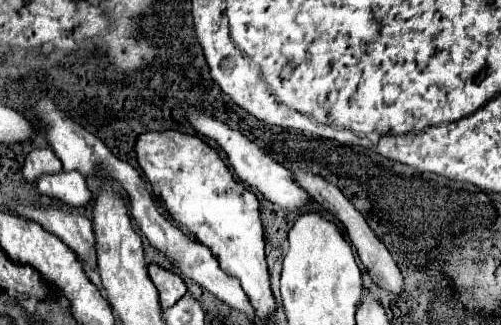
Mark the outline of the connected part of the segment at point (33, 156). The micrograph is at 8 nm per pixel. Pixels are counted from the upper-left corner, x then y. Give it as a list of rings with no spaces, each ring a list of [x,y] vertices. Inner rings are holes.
[[[34,149],[26,157],[26,163],[24,163],[24,171],[22,173],[24,173],[24,179],[28,183],[36,183],[42,175],[60,173],[60,171],[62,171],[62,163],[54,155],[52,149]]]

